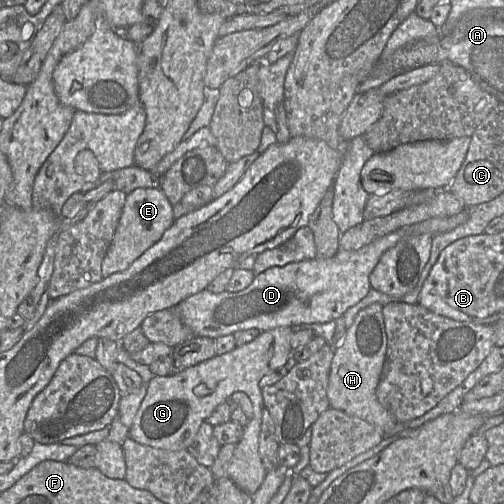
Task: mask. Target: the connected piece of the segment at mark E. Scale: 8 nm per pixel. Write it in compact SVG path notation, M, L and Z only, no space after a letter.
M137 188L128 194L113 239L101 263L102 277L126 270L161 238L174 220L173 206L160 188Z

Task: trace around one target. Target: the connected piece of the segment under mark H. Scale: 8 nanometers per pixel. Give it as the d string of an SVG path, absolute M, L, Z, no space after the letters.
M373 303L365 307L357 314L352 325L346 329L344 339L334 349L327 386L327 397L330 408L365 420L380 433L387 435L398 421L379 403L376 396L376 388L381 378L387 348L387 336L382 310L383 305L379 303Z

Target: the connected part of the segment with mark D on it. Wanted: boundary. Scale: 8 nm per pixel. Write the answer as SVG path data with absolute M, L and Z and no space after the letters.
M464 209L450 217L432 218L406 229L396 230L356 251L338 250L330 258L315 257L282 267L271 267L256 275L252 283L241 291L213 293L205 289L184 299L173 309L193 336L211 339L248 329L263 332L277 327L334 321L368 294L371 289L371 272L381 256L402 238L406 235L437 235L449 232L467 219L468 214Z

